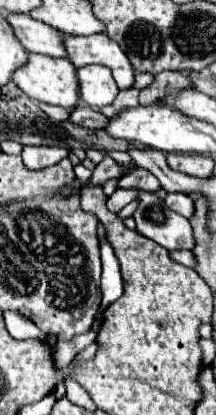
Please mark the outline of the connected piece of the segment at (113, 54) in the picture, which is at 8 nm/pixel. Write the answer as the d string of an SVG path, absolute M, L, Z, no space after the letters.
M105 33L63 35L63 47L67 51L67 59L75 67L85 67L85 65L91 65L91 63L105 65L105 67L111 69L113 79L117 81L119 89L133 85L135 71L133 71L129 59L127 59L127 55Z

